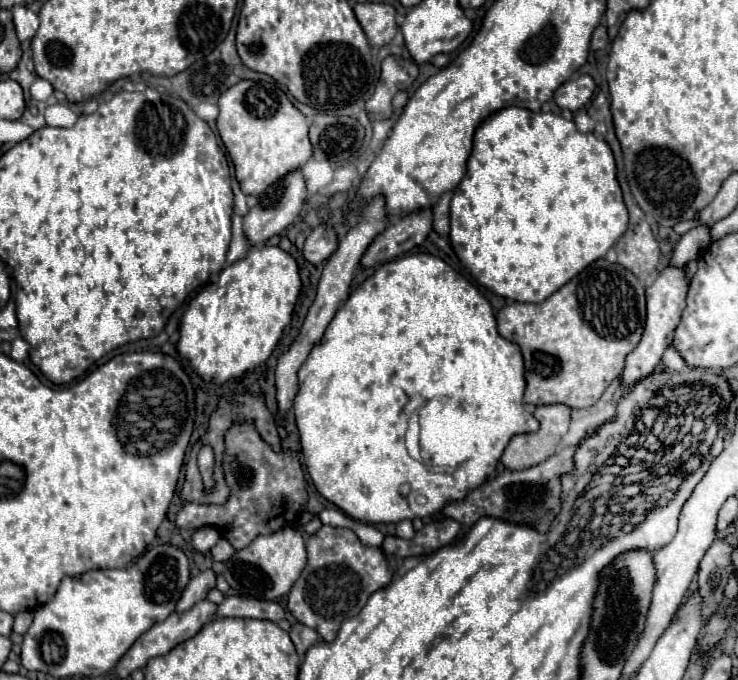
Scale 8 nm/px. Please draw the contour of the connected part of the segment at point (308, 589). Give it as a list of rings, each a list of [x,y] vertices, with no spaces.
[[[321,526],[307,540],[307,566],[289,592],[289,610],[299,622],[317,630],[323,640],[331,642],[343,620],[359,614],[367,598],[387,586],[389,580],[391,574],[379,548],[365,546],[349,528]]]

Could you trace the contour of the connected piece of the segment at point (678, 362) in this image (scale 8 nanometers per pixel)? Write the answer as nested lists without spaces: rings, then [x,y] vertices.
[[[669,346],[669,348],[665,350],[665,354],[663,354],[663,358],[661,358],[661,364],[663,364],[665,368],[683,368],[683,366],[685,366],[681,354],[679,354],[673,346]]]

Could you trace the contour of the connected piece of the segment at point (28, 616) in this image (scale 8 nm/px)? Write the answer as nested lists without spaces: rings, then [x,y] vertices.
[[[29,610],[15,614],[15,626],[13,626],[13,632],[25,634],[27,628],[31,626],[31,622],[33,622],[33,612],[29,612]]]

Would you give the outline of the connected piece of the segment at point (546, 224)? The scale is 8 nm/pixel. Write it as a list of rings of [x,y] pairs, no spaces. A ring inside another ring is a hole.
[[[503,108],[489,118],[485,118],[473,136],[473,150],[467,164],[467,174],[459,182],[459,186],[453,192],[449,206],[451,246],[461,256],[461,264],[469,270],[469,274],[479,284],[489,288],[491,292],[511,298],[517,302],[543,302],[549,298],[555,290],[559,290],[563,284],[567,284],[575,274],[579,274],[583,268],[587,268],[591,262],[603,258],[607,250],[615,244],[619,236],[627,230],[627,208],[623,204],[623,194],[619,188],[619,182],[615,178],[615,160],[611,154],[609,144],[603,138],[597,138],[593,132],[583,134],[575,128],[573,120],[565,120],[563,116],[557,116],[553,112],[531,112],[525,108]]]

